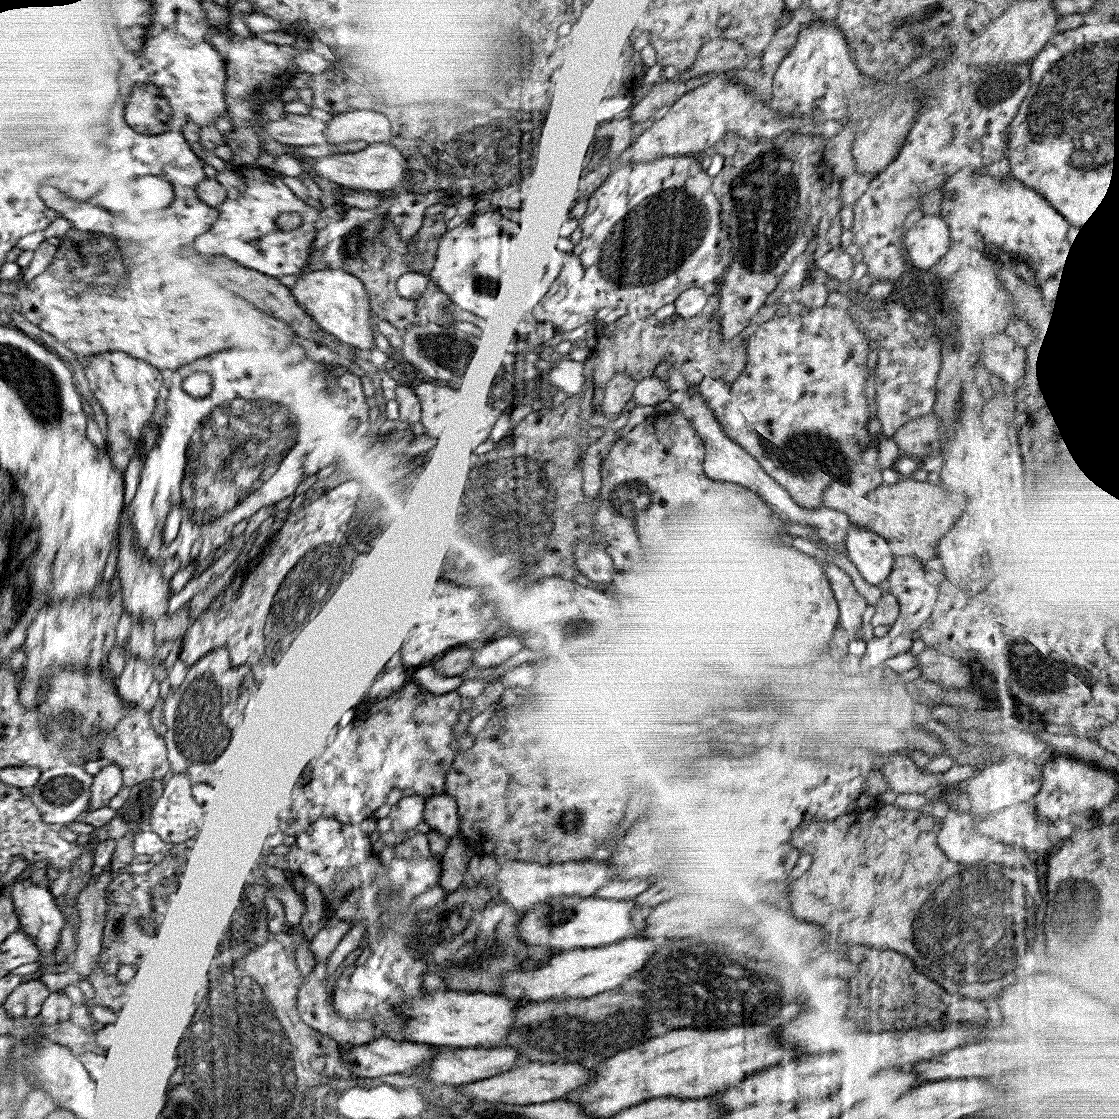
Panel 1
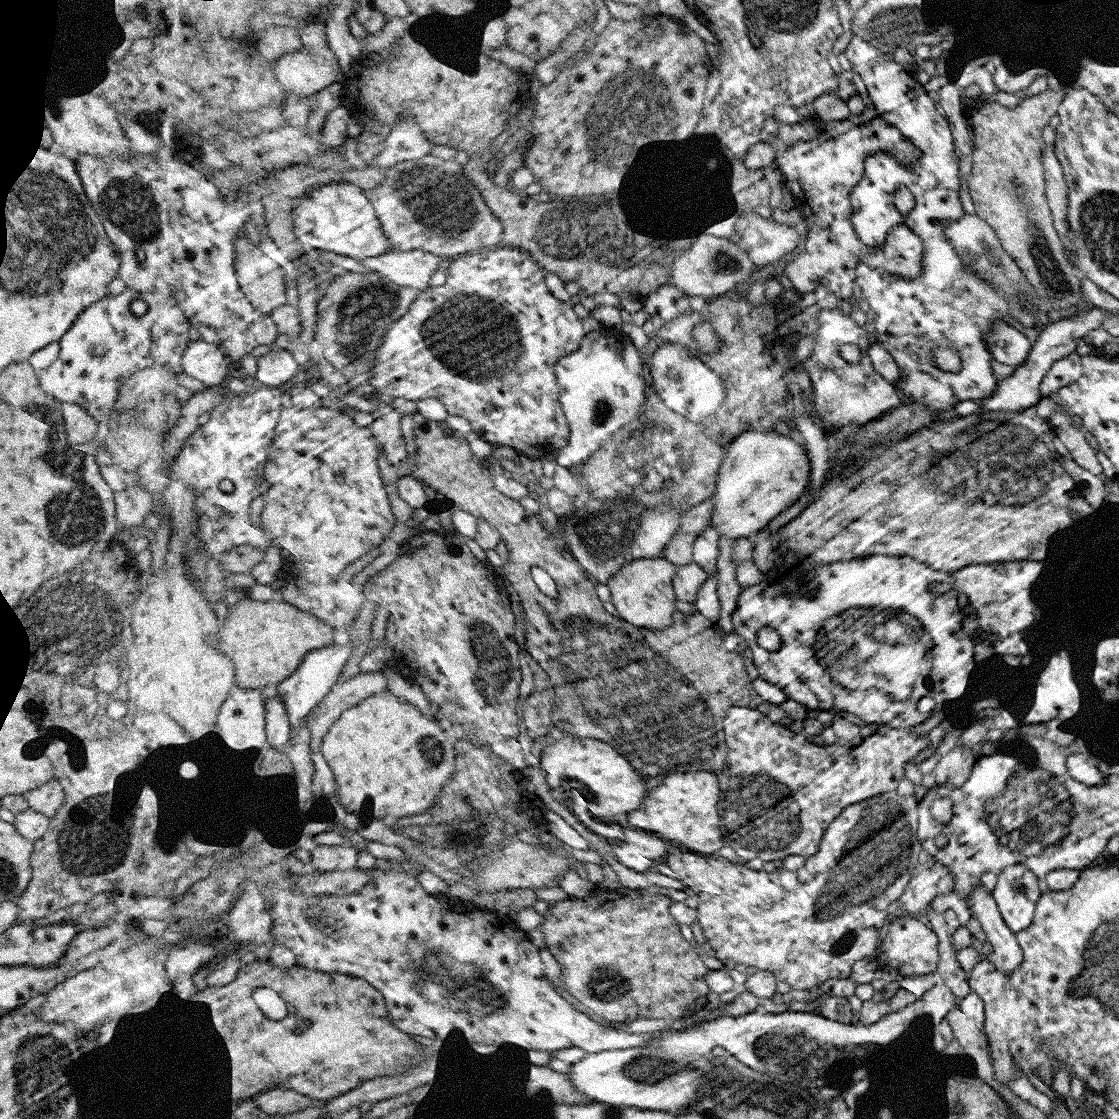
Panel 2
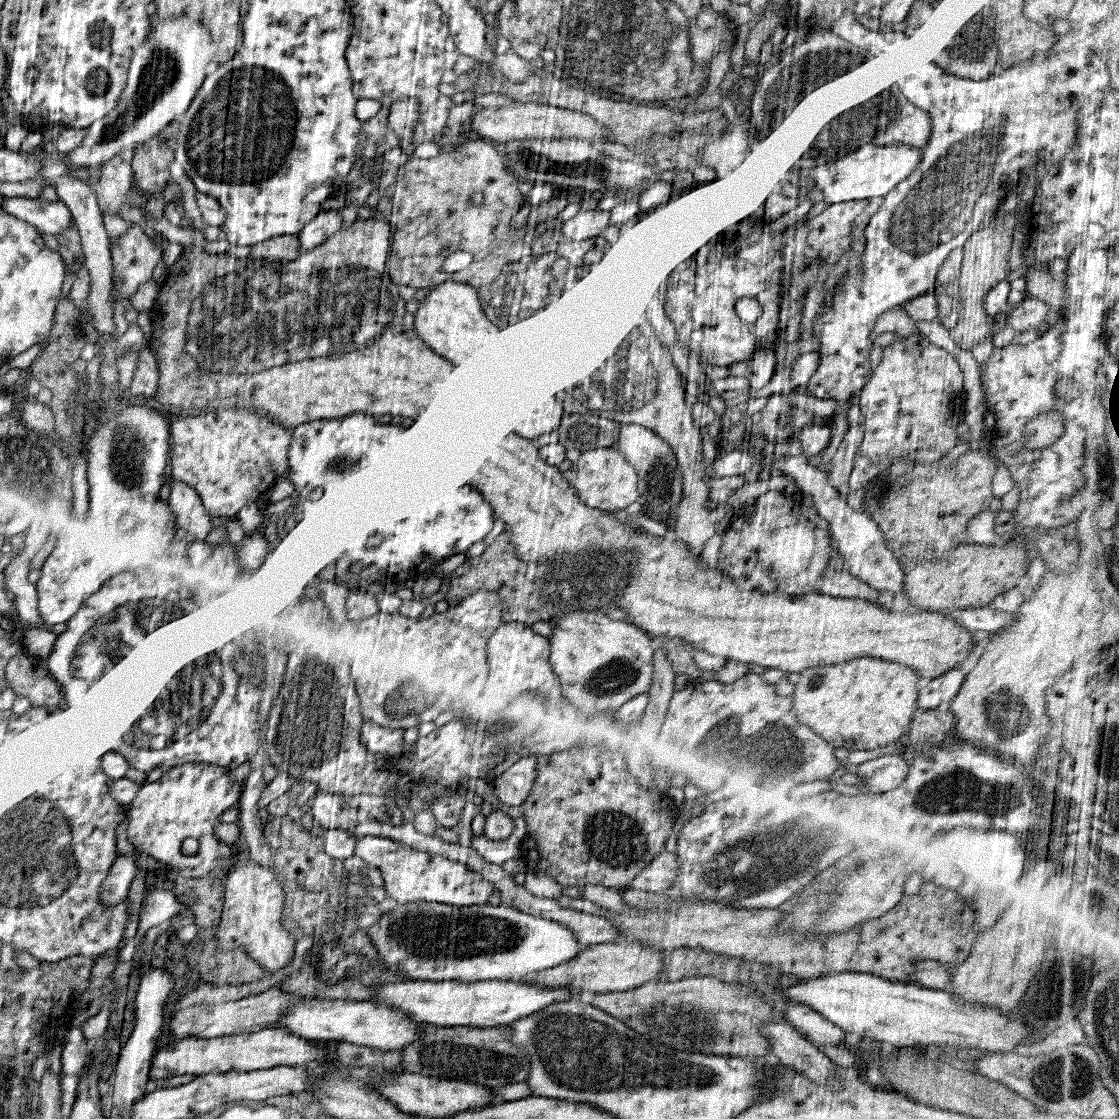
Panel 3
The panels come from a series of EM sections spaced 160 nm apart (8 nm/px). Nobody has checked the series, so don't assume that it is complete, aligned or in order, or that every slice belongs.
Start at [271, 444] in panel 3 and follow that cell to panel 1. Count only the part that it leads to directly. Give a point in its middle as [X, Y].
[122, 386]

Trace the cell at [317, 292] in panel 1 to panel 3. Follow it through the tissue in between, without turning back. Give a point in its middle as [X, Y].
[447, 319]

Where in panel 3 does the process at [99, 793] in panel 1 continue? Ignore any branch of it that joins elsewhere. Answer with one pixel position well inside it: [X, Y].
[115, 886]

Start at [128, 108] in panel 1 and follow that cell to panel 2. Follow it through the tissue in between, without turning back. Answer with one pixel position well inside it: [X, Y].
[824, 172]

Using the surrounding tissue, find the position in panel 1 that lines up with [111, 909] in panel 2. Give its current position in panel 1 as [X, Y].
[1022, 743]

